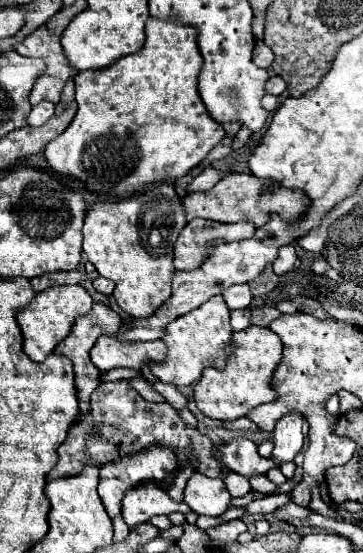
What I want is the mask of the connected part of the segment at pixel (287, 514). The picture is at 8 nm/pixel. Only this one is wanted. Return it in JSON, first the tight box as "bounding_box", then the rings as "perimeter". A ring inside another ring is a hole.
{"bounding_box":[275,501,313,521],"perimeter":[[[290,501],[278,508],[275,513],[278,519],[287,521],[290,518],[306,518],[313,511],[309,507],[302,507]],[[278,512],[279,514],[277,514]]]}

